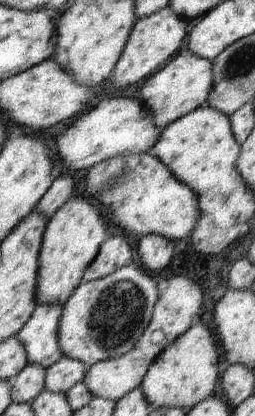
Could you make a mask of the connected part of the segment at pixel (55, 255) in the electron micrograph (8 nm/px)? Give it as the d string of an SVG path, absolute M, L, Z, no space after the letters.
M70 197L53 217L48 219L38 257L35 299L38 304L63 306L82 283L85 270L100 253L100 245L107 237L107 227L99 205L89 197Z

